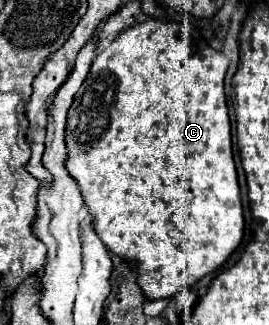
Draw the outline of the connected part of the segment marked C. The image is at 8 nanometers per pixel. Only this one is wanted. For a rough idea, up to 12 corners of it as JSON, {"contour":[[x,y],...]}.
{"contour":[[181,20],[123,30],[67,172],[147,300],[243,238],[223,78]]}

